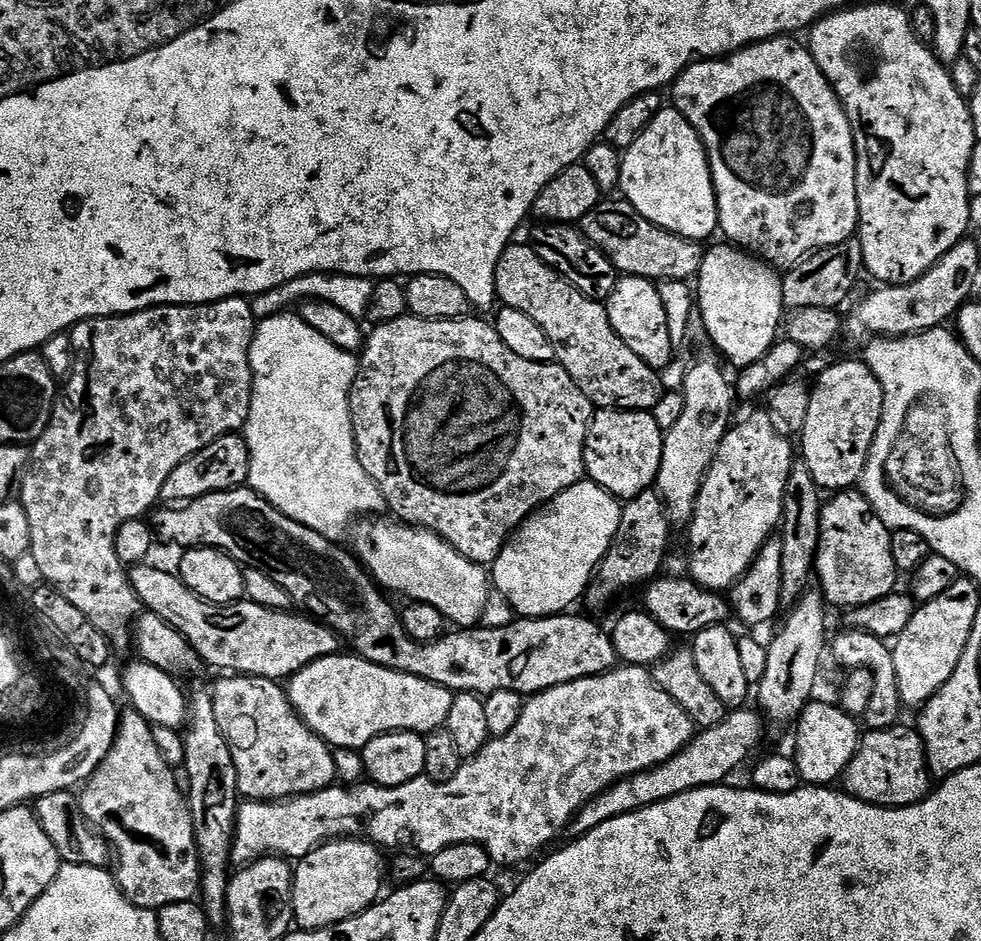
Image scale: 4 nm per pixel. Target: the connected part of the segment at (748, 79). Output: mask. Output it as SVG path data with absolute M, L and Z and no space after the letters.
M791 35L774 36L770 40L761 40L759 44L750 44L739 52L725 54L719 58L700 58L688 65L671 85L671 103L676 111L681 112L694 126L700 135L700 141L708 155L708 165L712 171L712 181L716 191L716 209L720 215L718 228L724 231L723 239L731 242L739 249L759 257L765 264L777 270L787 270L794 264L799 264L805 256L820 248L829 248L851 240L857 235L860 222L860 207L856 193L856 143L852 133L852 123L840 104L832 83L822 74L818 62L814 62L811 52L803 43L800 44Z

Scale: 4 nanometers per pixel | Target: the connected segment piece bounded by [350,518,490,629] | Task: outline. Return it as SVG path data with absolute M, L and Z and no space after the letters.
M384 518L361 519L350 532L353 544L351 547L361 565L376 584L389 593L401 592L402 595L408 596L404 598L409 601L434 606L444 615L445 621L452 623L453 620L456 623L453 625L459 626L461 629L479 625L482 620L484 603L490 595L488 576L484 573L487 571L481 565L475 564L473 560L467 560L465 556L458 554L458 550L451 548L444 539L432 532L425 532L423 528L405 526L392 518L380 519Z

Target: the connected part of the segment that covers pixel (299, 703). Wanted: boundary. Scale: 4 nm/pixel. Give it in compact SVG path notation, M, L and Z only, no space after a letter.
M355 654L344 655L321 656L302 670L292 673L286 684L286 695L296 715L310 731L321 736L333 749L362 750L376 736L383 736L386 732L427 734L447 725L454 695L448 688L405 672L383 668Z

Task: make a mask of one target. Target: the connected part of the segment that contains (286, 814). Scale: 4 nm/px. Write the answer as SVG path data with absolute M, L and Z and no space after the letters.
M617 666L611 672L606 672L602 676L583 676L581 680L559 684L553 688L548 688L545 692L529 695L526 703L520 709L520 717L515 726L505 736L489 739L484 749L477 756L465 759L461 763L459 770L454 774L454 778L450 778L441 784L427 778L411 780L402 786L394 786L393 788L371 782L356 782L351 786L340 786L344 788L329 786L321 788L319 792L307 792L304 796L289 796L282 800L245 799L236 810L236 835L232 837L231 863L236 866L243 866L252 864L255 860L261 860L263 856L282 856L289 861L299 862L322 844L341 838L356 838L363 833L367 839L381 849L400 848L396 850L411 850L424 858L427 858L427 856L435 858L455 848L458 844L477 844L486 850L486 854L492 860L493 865L520 864L523 860L538 855L540 848L546 847L563 828L565 831L576 813L599 792L604 792L617 780L624 780L628 776L645 772L647 768L656 768L659 764L666 763L670 758L677 756L692 741L693 735L694 725L692 719L686 714L686 710L682 710L682 706L678 706L678 702L674 702L674 698L670 698L670 694L666 694L666 690L662 690L652 681L651 671L647 667Z

